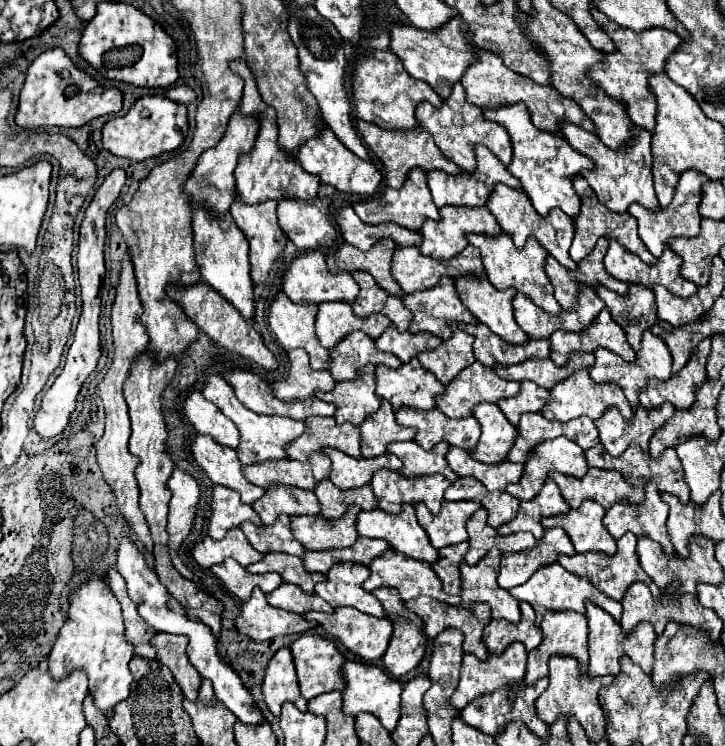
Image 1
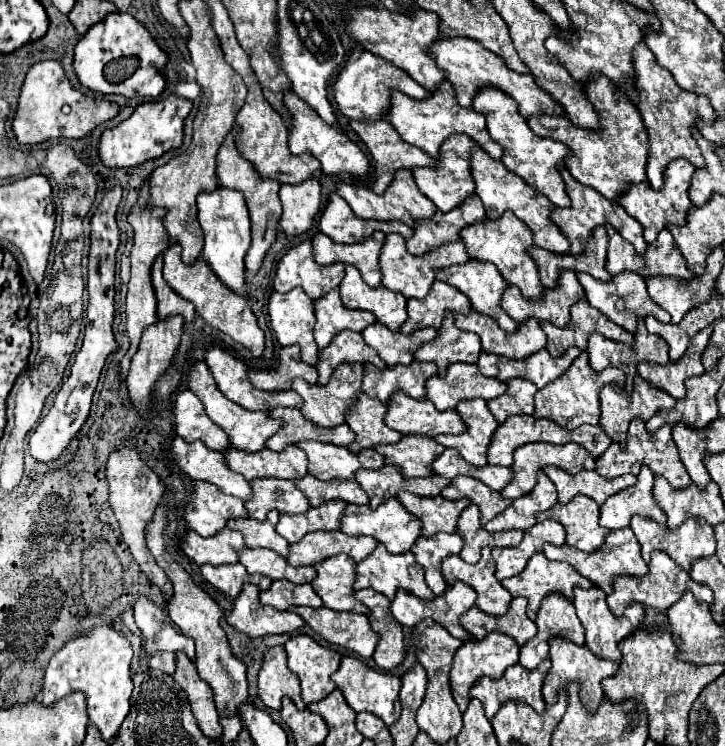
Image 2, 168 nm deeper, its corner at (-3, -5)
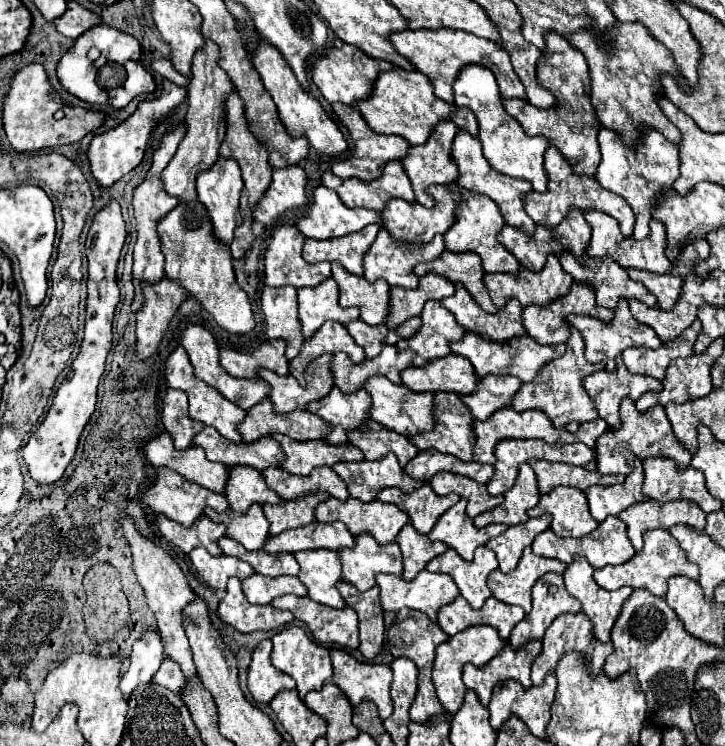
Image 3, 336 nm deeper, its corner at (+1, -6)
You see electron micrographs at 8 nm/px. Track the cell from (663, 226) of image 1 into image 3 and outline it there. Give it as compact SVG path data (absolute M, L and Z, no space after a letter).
M606 127L598 131L598 143L602 147L602 161L596 171L596 181L604 189L628 201L628 205L636 215L636 227L632 237L646 239L650 233L652 209L656 207L660 195L664 191L670 191L674 181L680 175L678 147L668 139L664 139L658 131L650 131L650 129L642 133L642 147L638 147L638 151L630 151L630 147L622 147L622 141L618 139L618 135L614 135L614 131L606 131Z

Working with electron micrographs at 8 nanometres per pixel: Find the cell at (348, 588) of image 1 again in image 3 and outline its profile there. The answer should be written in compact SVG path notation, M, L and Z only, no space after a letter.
M316 549L316 551L296 553L294 557L300 565L298 579L306 585L308 597L322 605L342 609L342 605L346 603L336 589L336 583L340 579L338 553L330 549Z

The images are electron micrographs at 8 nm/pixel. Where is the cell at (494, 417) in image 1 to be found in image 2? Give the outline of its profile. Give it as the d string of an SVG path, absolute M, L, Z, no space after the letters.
M472 398L462 400L456 406L456 412L466 424L466 432L458 436L436 436L434 440L446 448L456 448L460 456L472 466L486 466L486 450L498 422L490 414L486 400Z

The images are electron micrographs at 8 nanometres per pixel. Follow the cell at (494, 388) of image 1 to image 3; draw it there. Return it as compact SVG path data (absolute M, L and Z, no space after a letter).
M452 353L446 359L434 359L430 367L410 367L402 371L402 381L416 393L450 391L456 395L472 395L480 379L468 359Z

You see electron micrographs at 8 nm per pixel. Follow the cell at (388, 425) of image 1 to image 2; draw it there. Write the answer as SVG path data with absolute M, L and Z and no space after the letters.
M362 392L358 394L356 400L358 402L354 402L354 408L350 408L346 414L346 424L356 434L348 450L356 454L360 448L372 448L376 444L394 444L402 438L402 434L398 434L396 430L390 430L384 424L386 404Z

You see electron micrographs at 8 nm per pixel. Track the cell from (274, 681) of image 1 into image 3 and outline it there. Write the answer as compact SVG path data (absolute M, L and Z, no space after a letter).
M262 641L252 653L252 663L248 671L248 691L260 703L270 703L274 695L282 689L296 689L294 679L272 665L270 653L272 641Z

